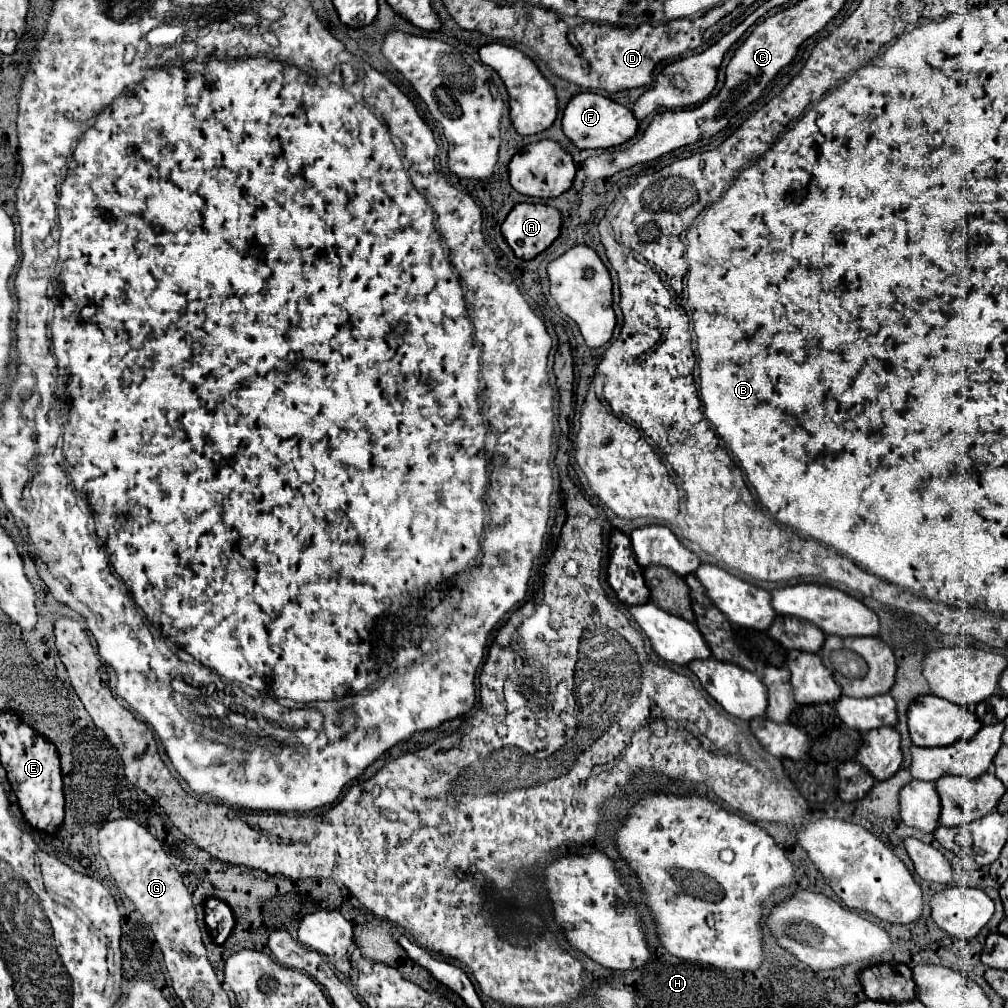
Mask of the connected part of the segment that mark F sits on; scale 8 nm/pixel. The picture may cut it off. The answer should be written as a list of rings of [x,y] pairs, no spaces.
[[[579,93],[579,95],[575,95],[569,101],[561,123],[563,123],[563,133],[579,149],[617,147],[617,145],[629,141],[637,133],[637,119],[627,107],[623,107],[623,105],[603,97],[603,95],[595,95],[595,93]]]

